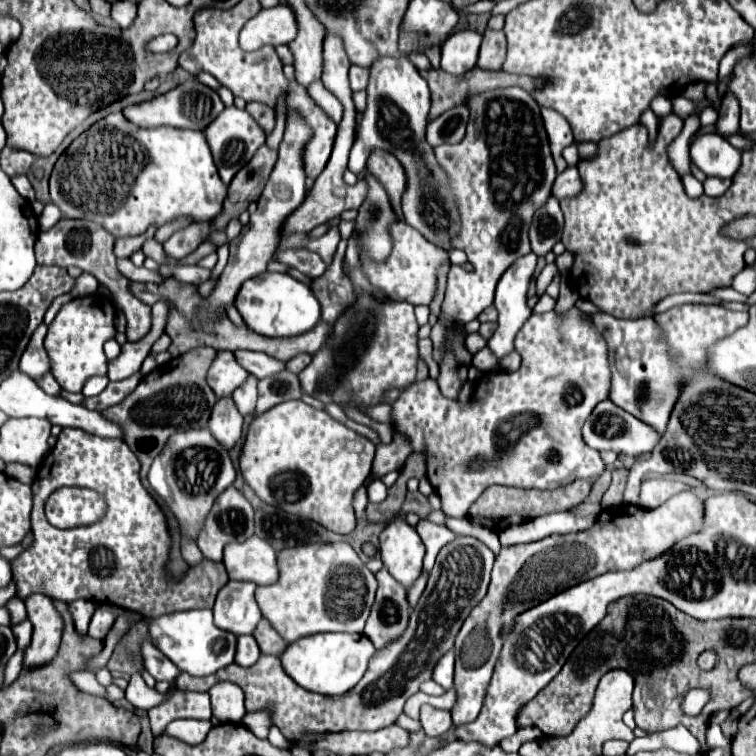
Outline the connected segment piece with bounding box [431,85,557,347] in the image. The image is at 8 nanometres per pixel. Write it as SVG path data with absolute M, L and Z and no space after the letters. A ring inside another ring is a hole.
M515 85L473 95L469 109L471 117L465 143L439 145L433 149L439 167L449 177L453 199L461 215L461 231L451 239L451 245L463 249L467 261L473 265L473 271L455 273L455 281L451 273L451 287L447 287L445 293L441 321L431 329L433 347L443 345L449 323L469 323L477 319L477 315L493 303L499 277L513 261L531 253L527 231L533 213L551 195L557 175L541 109L529 91ZM493 101L495 115L487 115Z

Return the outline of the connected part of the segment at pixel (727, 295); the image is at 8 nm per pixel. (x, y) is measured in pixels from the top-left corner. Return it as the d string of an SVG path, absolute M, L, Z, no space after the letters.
M717 287L717 289L709 291L709 295L717 297L717 299L723 299L723 301L745 301L745 295L737 293L737 291L731 289L731 287Z

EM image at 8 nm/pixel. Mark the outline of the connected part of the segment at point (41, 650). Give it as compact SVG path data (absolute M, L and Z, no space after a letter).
M29 595L25 599L25 605L27 617L33 623L33 639L25 649L23 667L39 667L53 659L61 641L63 619L47 595Z

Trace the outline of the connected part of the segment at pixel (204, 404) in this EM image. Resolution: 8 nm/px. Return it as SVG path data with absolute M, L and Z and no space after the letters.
M193 347L181 357L175 357L169 363L159 365L155 371L147 375L147 379L143 377L137 389L131 395L127 395L119 405L113 405L103 411L107 419L117 421L125 429L125 441L141 463L141 475L149 471L151 461L159 455L167 437L171 437L175 429L187 431L207 427L217 397L209 389L205 377L215 357L217 349L213 347Z

